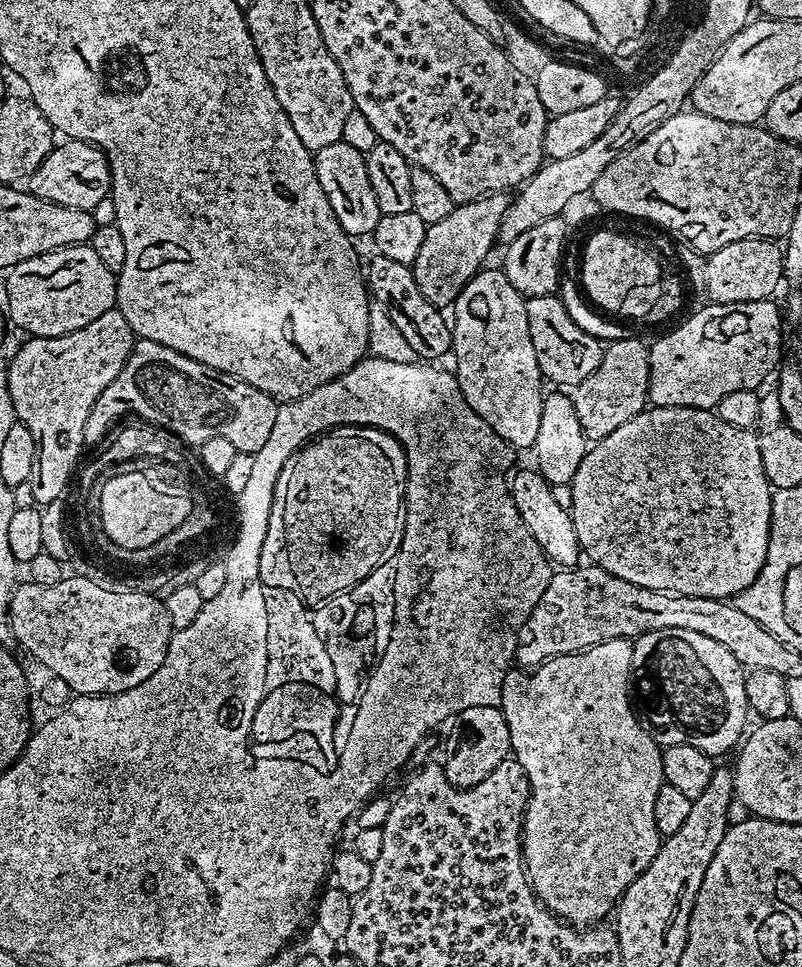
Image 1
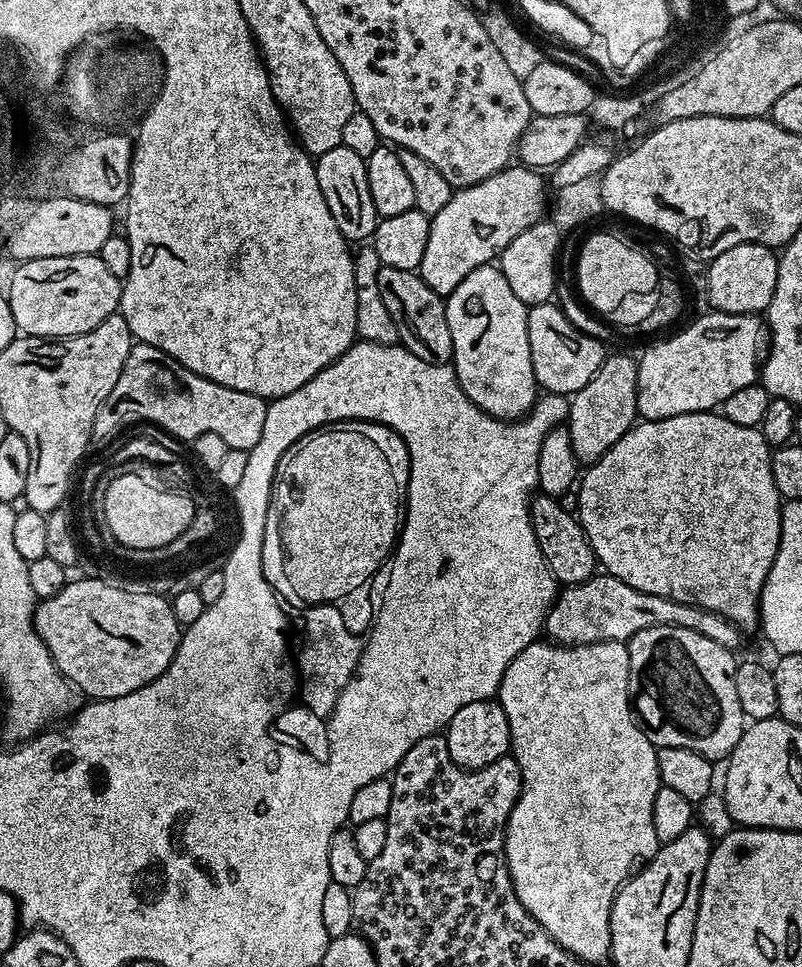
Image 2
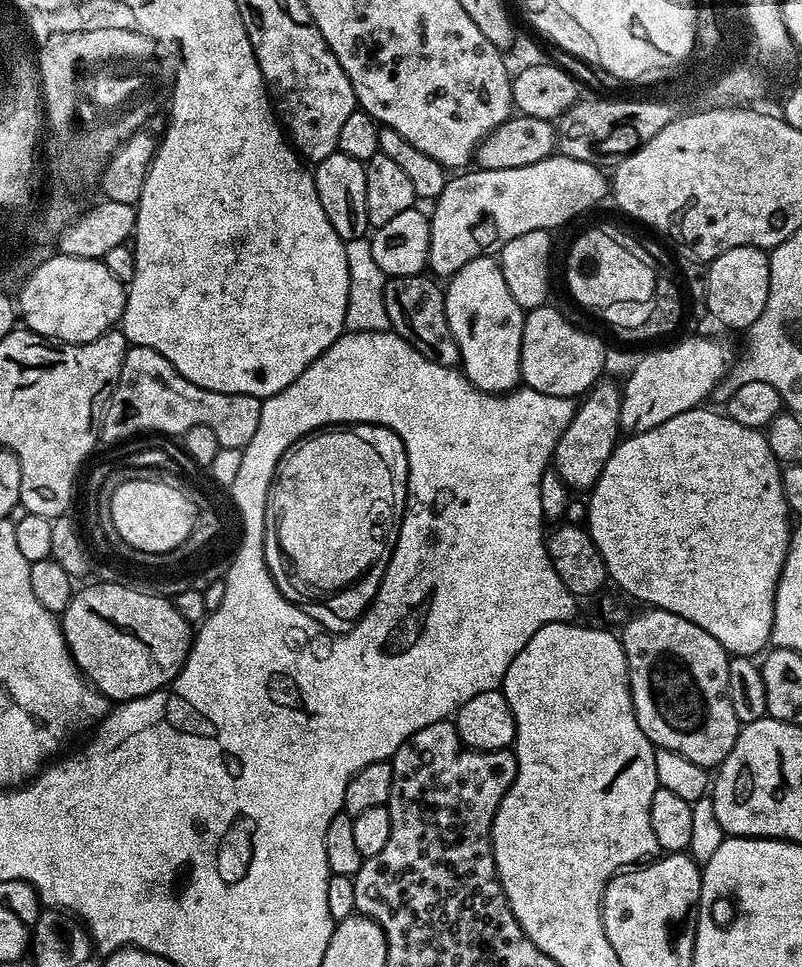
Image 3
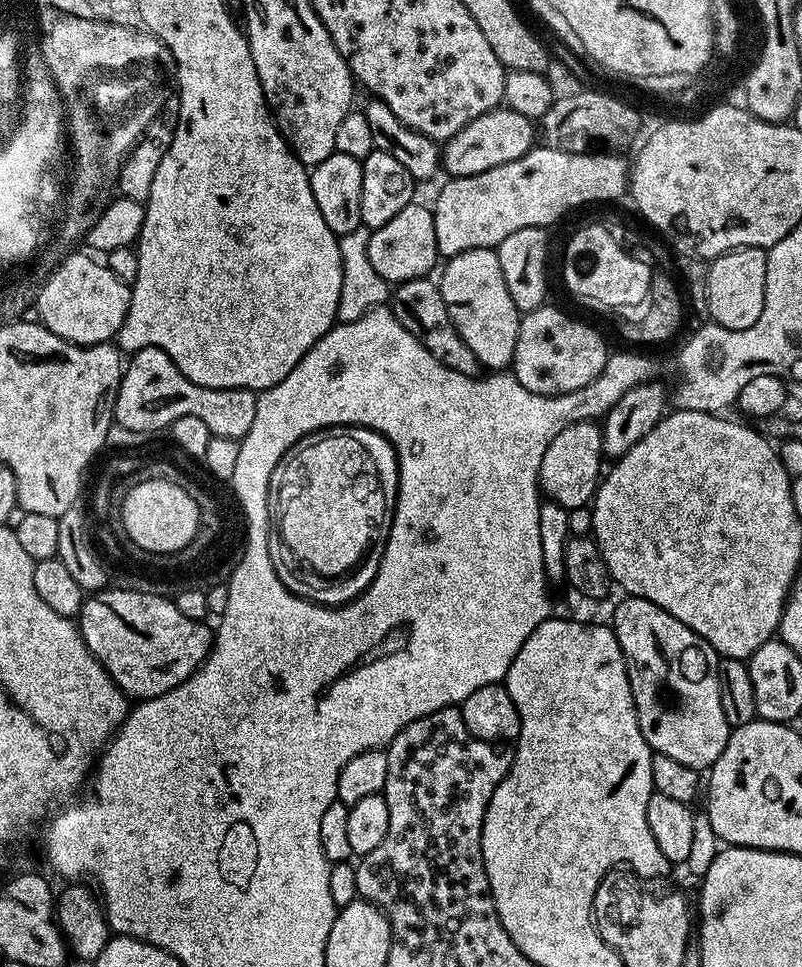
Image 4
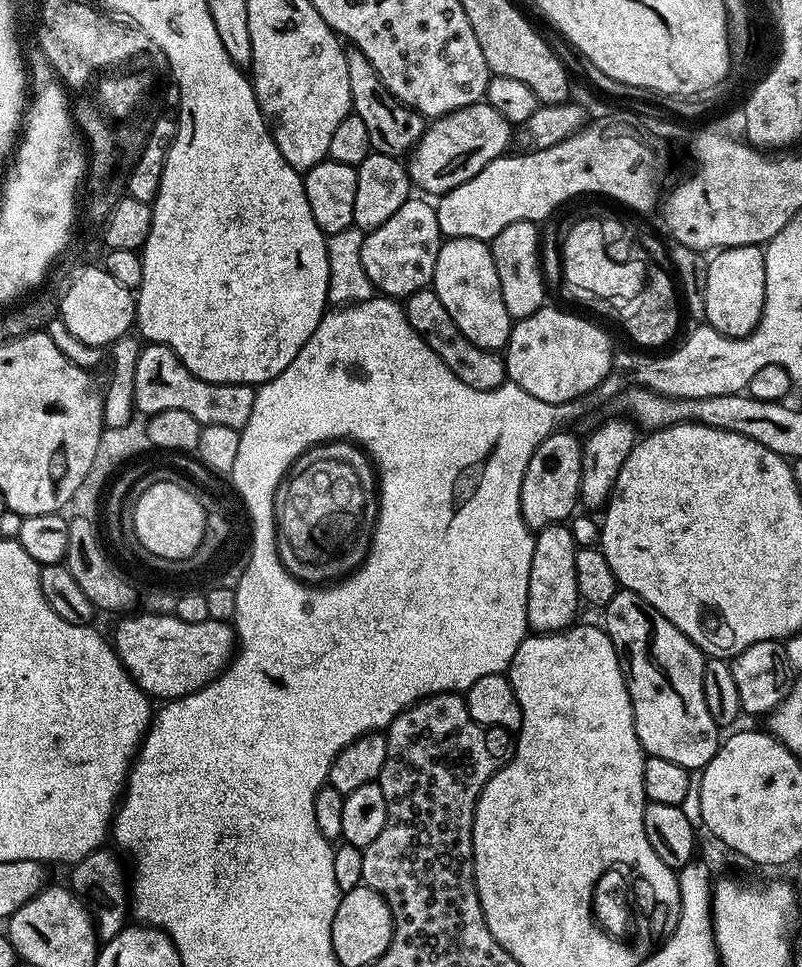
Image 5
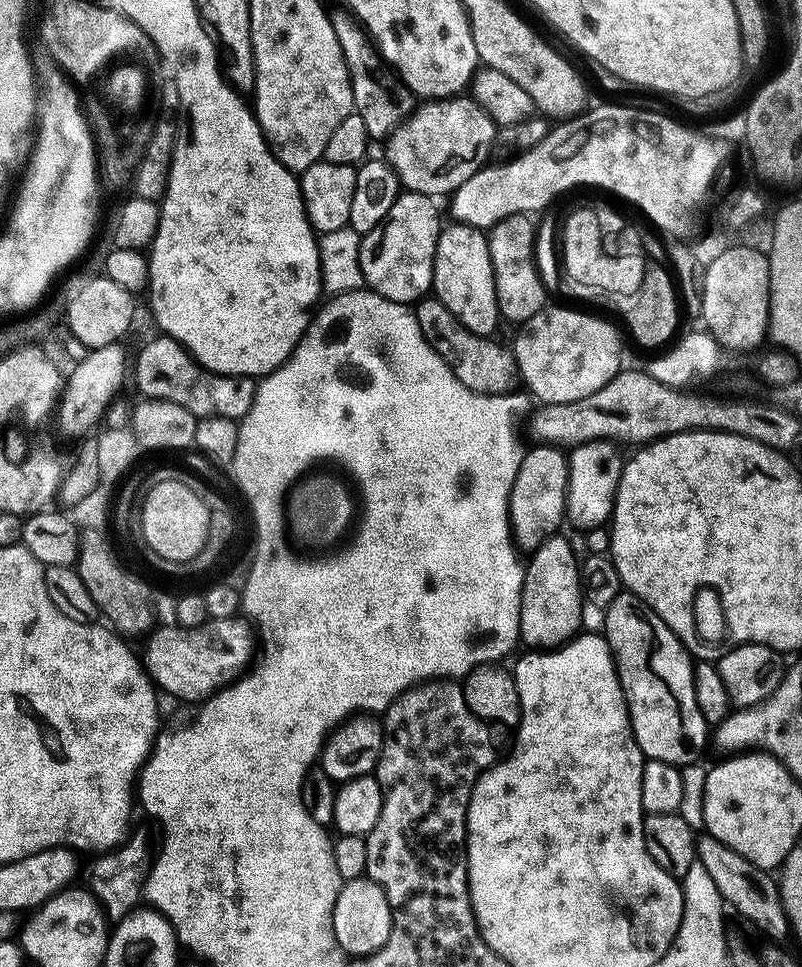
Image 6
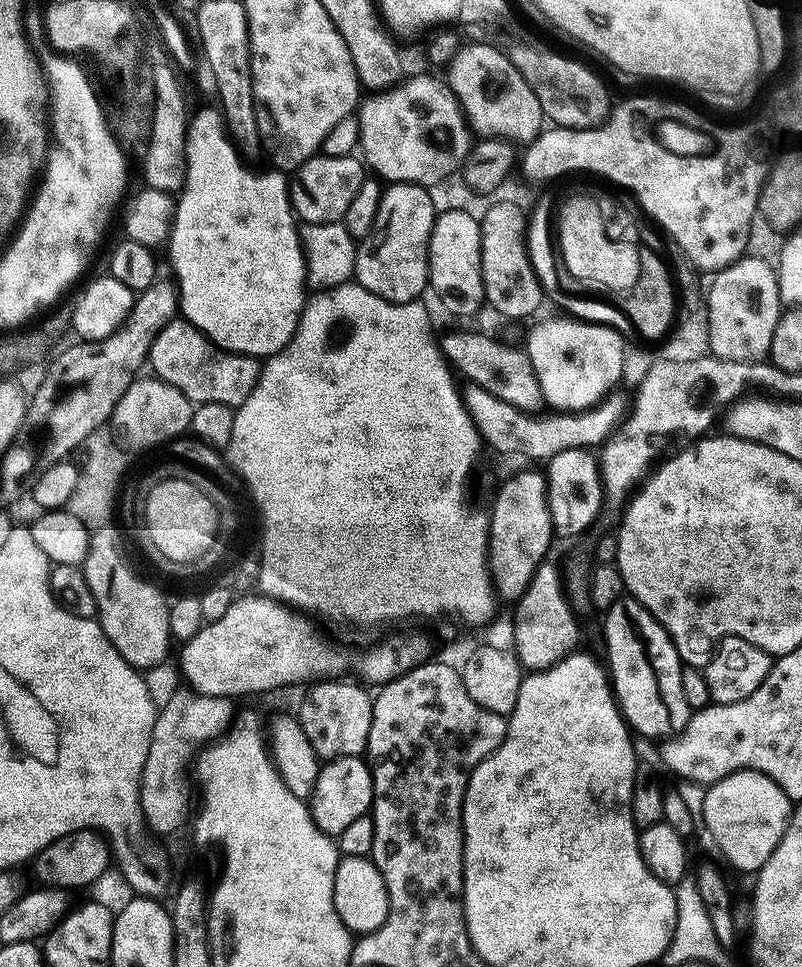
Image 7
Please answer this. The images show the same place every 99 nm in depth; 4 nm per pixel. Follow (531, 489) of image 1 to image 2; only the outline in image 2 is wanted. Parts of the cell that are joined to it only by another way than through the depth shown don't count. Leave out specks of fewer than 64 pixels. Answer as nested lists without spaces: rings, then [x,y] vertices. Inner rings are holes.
[[[543,494],[533,495],[528,505],[528,523],[534,530],[538,550],[542,550],[542,558],[552,571],[557,585],[581,584],[597,575],[598,561],[583,526],[573,513],[562,510],[557,497]]]

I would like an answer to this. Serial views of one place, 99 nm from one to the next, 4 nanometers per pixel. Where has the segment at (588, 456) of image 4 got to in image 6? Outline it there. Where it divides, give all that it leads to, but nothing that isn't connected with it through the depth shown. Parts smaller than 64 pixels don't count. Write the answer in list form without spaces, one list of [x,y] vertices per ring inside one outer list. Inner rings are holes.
[[[536,446],[525,451],[520,458],[518,474],[506,497],[506,520],[515,547],[535,550],[550,536],[557,535],[556,528],[566,520],[564,495],[568,489],[568,457],[559,447]]]

